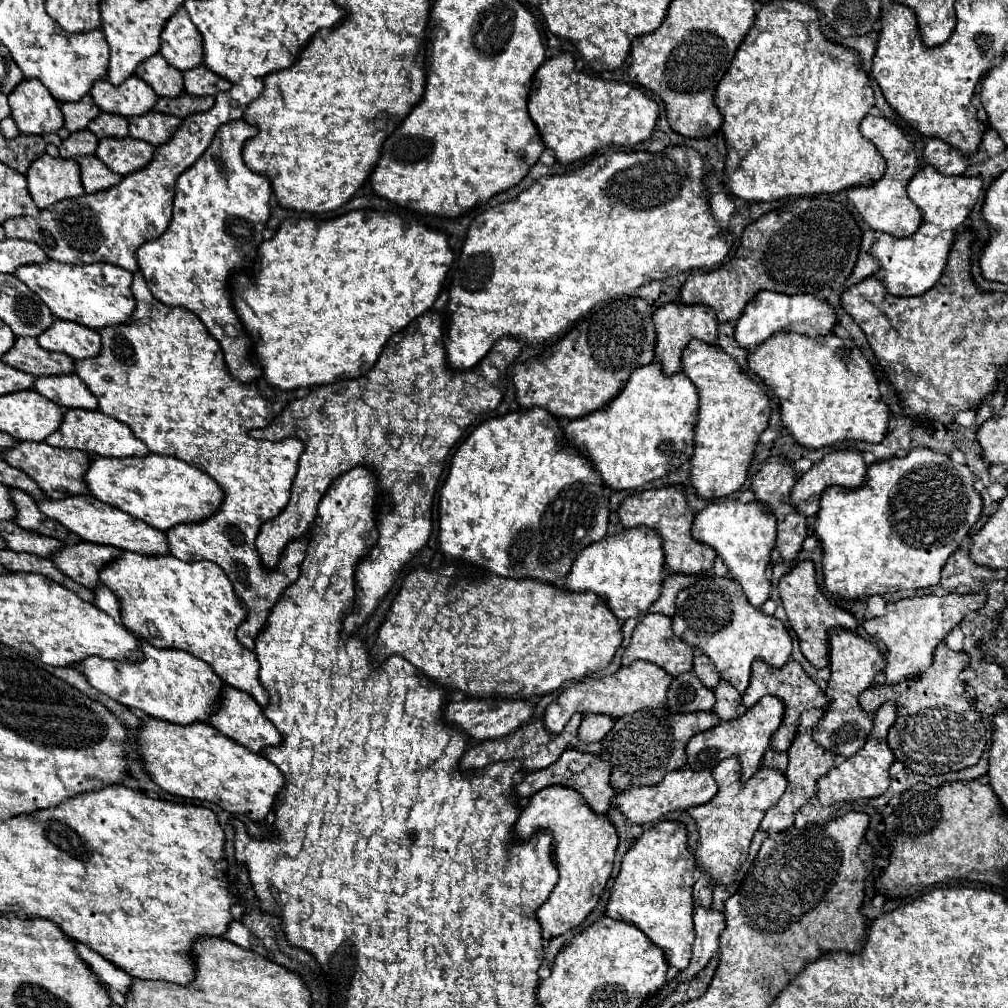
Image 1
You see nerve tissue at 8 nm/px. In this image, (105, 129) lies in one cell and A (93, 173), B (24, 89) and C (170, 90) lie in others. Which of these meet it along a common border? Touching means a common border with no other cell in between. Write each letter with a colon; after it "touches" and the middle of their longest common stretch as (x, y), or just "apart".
A: apart
B: apart
C: apart

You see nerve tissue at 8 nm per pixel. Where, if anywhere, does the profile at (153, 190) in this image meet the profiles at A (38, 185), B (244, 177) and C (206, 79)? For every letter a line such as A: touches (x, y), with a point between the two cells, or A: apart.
A: touches (62, 200)
B: touches (174, 190)
C: touches (224, 91)

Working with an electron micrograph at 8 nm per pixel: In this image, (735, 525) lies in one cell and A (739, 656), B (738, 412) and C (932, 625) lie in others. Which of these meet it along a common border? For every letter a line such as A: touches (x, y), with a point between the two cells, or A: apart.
A: touches (742, 592)
B: touches (722, 497)
C: apart

